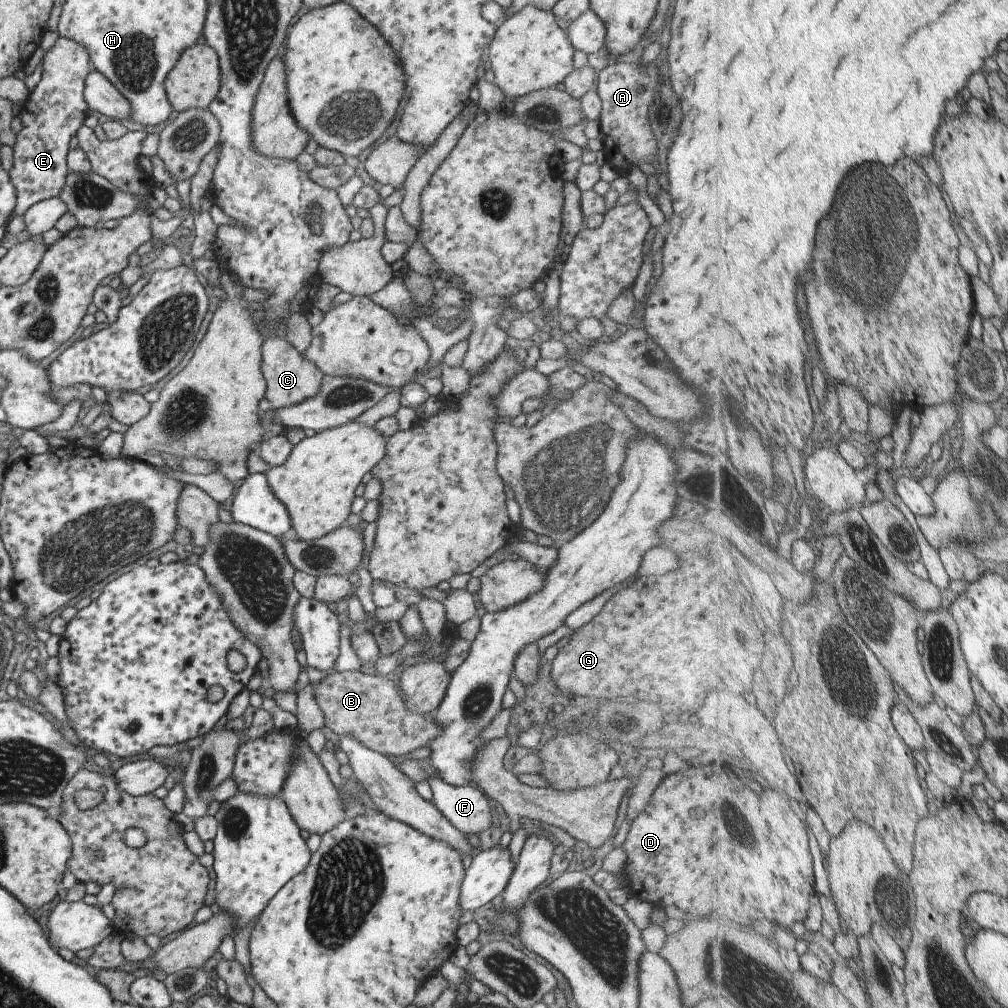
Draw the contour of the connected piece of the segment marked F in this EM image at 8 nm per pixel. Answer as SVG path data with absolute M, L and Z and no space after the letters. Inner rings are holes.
M430 777L427 783L433 795L432 806L454 829L478 836L490 826L488 802L478 788L449 785L439 777Z

